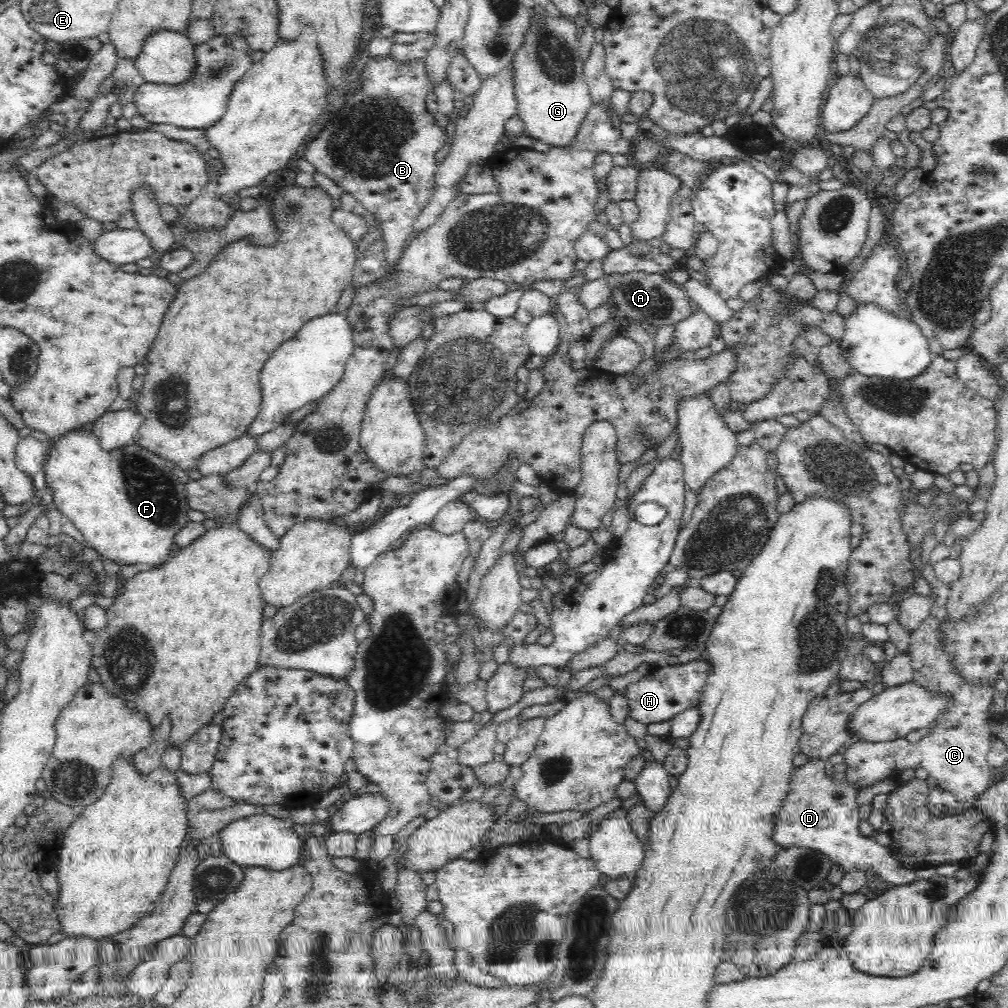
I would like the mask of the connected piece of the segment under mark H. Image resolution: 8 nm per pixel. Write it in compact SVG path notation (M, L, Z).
M704 658L678 662L678 666L670 666L665 661L658 670L650 671L639 681L628 685L624 694L629 700L629 716L644 724L670 721L678 712L697 706L708 675L709 663Z

